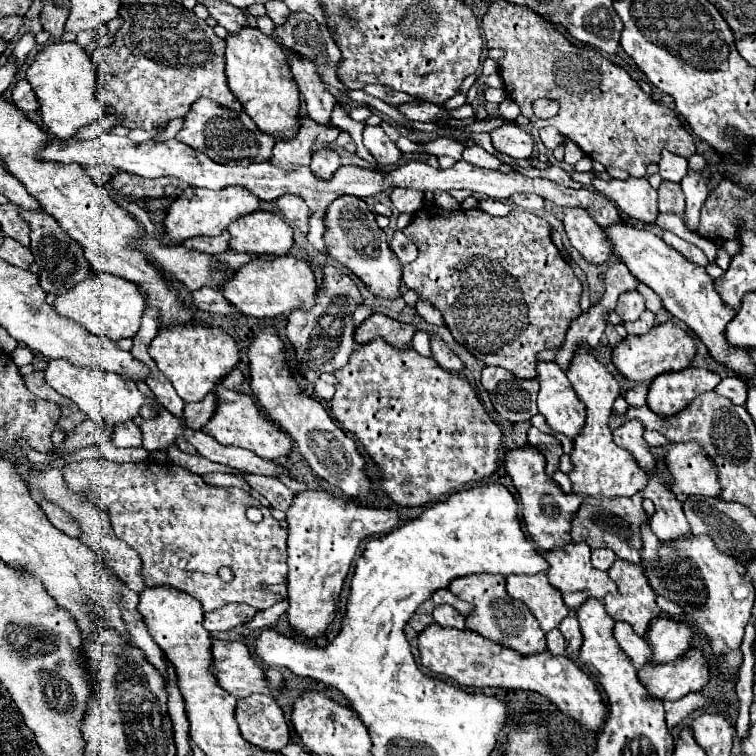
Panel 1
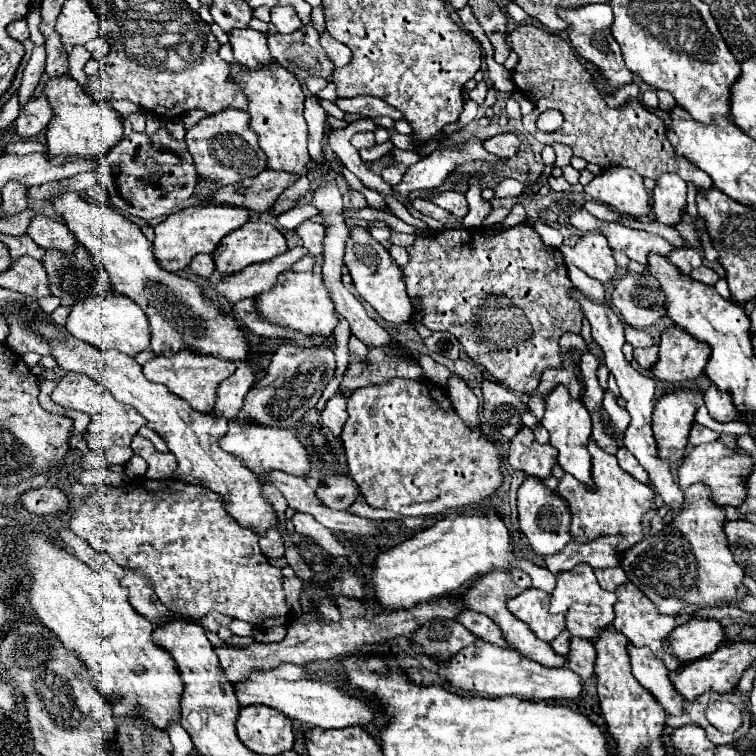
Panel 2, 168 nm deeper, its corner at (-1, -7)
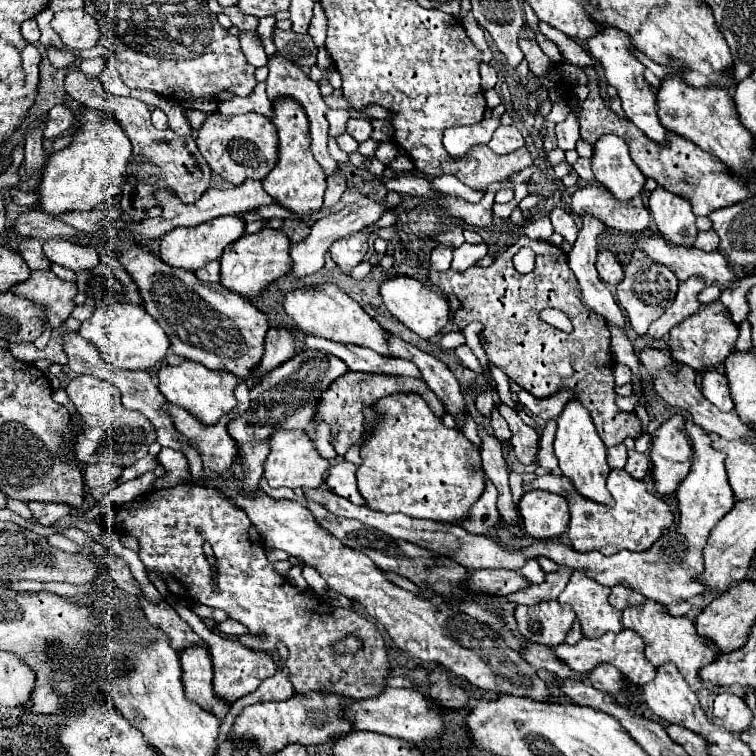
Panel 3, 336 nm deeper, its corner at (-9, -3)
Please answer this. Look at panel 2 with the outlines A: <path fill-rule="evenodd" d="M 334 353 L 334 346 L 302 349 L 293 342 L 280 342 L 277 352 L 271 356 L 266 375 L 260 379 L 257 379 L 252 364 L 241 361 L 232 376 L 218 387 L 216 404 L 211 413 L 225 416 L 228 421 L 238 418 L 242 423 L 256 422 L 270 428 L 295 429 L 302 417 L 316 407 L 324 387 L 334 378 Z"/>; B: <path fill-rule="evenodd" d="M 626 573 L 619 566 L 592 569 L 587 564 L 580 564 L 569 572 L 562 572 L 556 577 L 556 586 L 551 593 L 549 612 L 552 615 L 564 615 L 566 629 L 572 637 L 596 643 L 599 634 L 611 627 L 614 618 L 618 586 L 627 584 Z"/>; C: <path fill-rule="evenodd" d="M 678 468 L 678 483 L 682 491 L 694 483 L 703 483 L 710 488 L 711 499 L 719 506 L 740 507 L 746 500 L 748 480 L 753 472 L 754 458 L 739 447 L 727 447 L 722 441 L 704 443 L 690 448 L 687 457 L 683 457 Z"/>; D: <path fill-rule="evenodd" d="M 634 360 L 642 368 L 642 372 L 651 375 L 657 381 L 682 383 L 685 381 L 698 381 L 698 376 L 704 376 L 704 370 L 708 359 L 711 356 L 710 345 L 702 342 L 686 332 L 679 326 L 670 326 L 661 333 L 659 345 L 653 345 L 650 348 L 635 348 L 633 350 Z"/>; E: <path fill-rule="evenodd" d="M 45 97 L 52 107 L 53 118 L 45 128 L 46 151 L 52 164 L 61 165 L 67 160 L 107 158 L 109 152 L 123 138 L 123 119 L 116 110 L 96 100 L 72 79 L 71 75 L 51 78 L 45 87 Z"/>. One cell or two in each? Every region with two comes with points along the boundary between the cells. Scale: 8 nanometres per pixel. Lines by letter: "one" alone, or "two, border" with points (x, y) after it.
A: two, border (257, 379), (245, 394), (241, 407), (236, 414), (237, 417)
B: two, border (594, 570), (597, 582), (604, 589), (614, 592)
C: one
D: two, border (659, 345), (657, 361), (652, 367), (651, 374)
E: one

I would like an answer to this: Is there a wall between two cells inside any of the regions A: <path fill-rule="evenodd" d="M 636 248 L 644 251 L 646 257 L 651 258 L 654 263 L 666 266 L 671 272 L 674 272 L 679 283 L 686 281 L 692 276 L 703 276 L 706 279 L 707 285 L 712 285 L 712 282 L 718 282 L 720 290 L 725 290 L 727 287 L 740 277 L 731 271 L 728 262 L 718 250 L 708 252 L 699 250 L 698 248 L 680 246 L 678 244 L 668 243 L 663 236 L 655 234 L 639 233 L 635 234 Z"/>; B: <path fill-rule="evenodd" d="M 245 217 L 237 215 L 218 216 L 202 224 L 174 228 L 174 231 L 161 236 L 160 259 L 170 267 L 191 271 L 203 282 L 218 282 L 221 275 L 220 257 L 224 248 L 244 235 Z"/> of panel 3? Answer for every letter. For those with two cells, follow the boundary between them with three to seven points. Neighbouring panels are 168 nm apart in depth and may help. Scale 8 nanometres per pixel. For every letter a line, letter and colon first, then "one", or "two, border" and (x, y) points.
A: one
B: two, border (218, 261), (207, 261), (194, 272)

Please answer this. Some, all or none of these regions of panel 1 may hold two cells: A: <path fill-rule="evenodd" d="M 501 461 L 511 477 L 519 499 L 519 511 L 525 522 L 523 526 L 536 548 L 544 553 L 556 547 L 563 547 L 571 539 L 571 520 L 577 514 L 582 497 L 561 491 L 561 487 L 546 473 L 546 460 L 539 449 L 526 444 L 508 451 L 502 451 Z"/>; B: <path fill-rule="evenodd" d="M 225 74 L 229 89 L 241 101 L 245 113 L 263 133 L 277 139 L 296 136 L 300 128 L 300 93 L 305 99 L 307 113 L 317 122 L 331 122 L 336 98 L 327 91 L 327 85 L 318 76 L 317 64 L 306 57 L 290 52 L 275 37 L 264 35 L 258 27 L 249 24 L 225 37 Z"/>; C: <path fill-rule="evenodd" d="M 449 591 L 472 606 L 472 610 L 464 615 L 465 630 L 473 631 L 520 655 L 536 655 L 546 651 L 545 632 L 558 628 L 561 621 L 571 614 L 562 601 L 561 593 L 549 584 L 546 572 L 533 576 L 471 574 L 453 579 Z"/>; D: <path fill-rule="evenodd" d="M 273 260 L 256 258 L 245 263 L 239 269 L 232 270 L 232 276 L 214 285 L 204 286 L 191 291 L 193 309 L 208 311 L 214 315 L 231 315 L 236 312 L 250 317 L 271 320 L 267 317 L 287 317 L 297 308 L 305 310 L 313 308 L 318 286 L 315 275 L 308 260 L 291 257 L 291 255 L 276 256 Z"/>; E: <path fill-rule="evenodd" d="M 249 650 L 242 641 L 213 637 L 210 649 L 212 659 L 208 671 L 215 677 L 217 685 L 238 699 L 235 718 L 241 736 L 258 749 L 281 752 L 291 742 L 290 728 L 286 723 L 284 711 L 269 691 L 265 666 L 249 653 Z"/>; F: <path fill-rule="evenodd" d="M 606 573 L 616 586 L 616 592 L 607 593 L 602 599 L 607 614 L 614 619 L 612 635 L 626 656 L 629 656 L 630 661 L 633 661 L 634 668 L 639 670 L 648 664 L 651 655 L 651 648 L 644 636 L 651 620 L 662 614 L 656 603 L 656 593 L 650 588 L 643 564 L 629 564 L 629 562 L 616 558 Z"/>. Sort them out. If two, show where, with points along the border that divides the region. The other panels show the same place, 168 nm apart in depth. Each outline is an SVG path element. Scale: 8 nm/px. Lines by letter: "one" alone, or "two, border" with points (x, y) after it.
A: one
B: two, border (280, 44), (279, 46), (286, 59), (286, 65), (292, 80), (300, 92)
C: two, border (506, 576), (505, 590), (526, 606), (544, 632)
D: two, border (212, 287), (216, 288), (236, 311)
E: two, border (270, 695), (253, 692), (238, 700)
F: two, border (614, 621), (625, 621), (635, 632), (643, 637)

